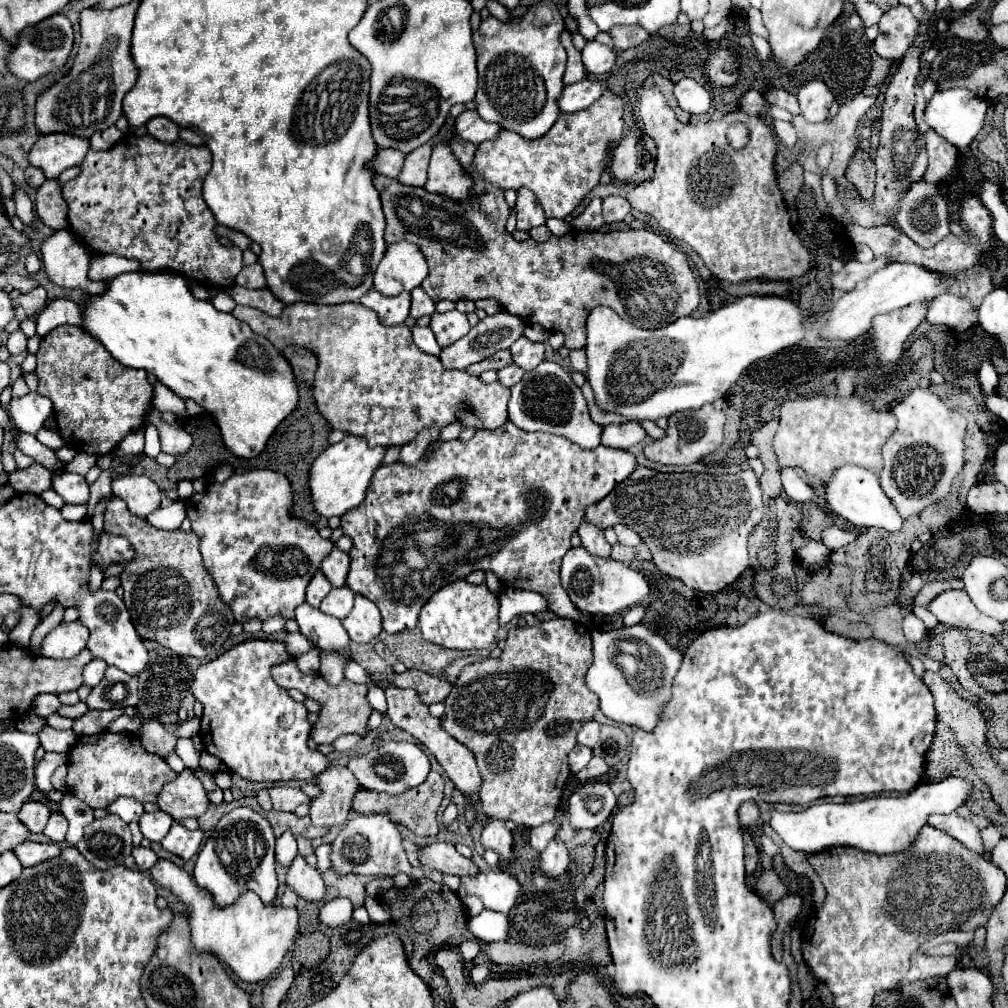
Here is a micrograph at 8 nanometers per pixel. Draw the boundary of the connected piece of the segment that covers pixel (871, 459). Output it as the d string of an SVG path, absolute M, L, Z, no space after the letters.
M852 393L850 397L800 397L782 405L780 427L774 437L774 451L776 455L790 455L790 467L800 467L808 477L822 483L828 483L828 477L832 477L832 473L846 463L872 469L872 473L880 475L880 469L884 465L880 449L892 431L896 431L896 415L892 411L876 411L874 405L858 393Z

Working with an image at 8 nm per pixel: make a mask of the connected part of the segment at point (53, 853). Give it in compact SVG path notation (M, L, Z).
M26 841L26 843L18 845L14 849L14 853L16 853L16 857L20 859L20 863L24 867L32 867L32 865L48 861L52 857L58 857L60 855L60 845L56 845L56 843L32 843L32 841Z

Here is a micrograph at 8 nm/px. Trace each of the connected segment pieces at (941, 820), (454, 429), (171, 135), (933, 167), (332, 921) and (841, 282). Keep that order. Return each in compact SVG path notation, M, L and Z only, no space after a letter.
M958 813L932 815L928 819L928 825L934 825L934 827L946 831L948 835L952 835L960 843L964 843L968 849L972 849L972 851L976 851L980 855L988 855L988 851L984 849L982 839L980 839L980 829L970 819L964 819Z
M452 423L452 425L446 425L440 433L440 439L438 441L450 441L450 439L456 439L460 437L460 433L464 431L464 427L460 423Z
M154 117L146 123L146 129L152 137L160 141L176 141L178 139L178 125L168 117Z
M932 129L924 133L924 141L926 141L926 151L928 151L928 169L922 179L938 187L940 181L952 171L952 163L956 159L956 147L944 141L944 137L940 137Z
M336 897L320 909L320 923L328 927L344 925L352 919L352 911L354 911L354 905L348 897Z
M876 257L870 263L850 259L840 273L832 275L832 285L840 291L848 291L848 289L856 287L860 281L864 281L864 277L870 277L872 273L876 273L876 269L882 269L884 265L890 265L890 263L894 263L890 257Z

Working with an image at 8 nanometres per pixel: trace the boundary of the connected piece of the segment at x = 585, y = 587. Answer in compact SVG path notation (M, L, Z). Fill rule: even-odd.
M582 545L572 547L564 559L562 559L562 587L568 591L572 603L580 611L588 611L592 615L602 613L602 615L612 615L622 609L630 609L640 605L650 597L652 585L650 581L630 565L624 565L622 561L616 561L612 557L602 559L602 557L592 557Z

